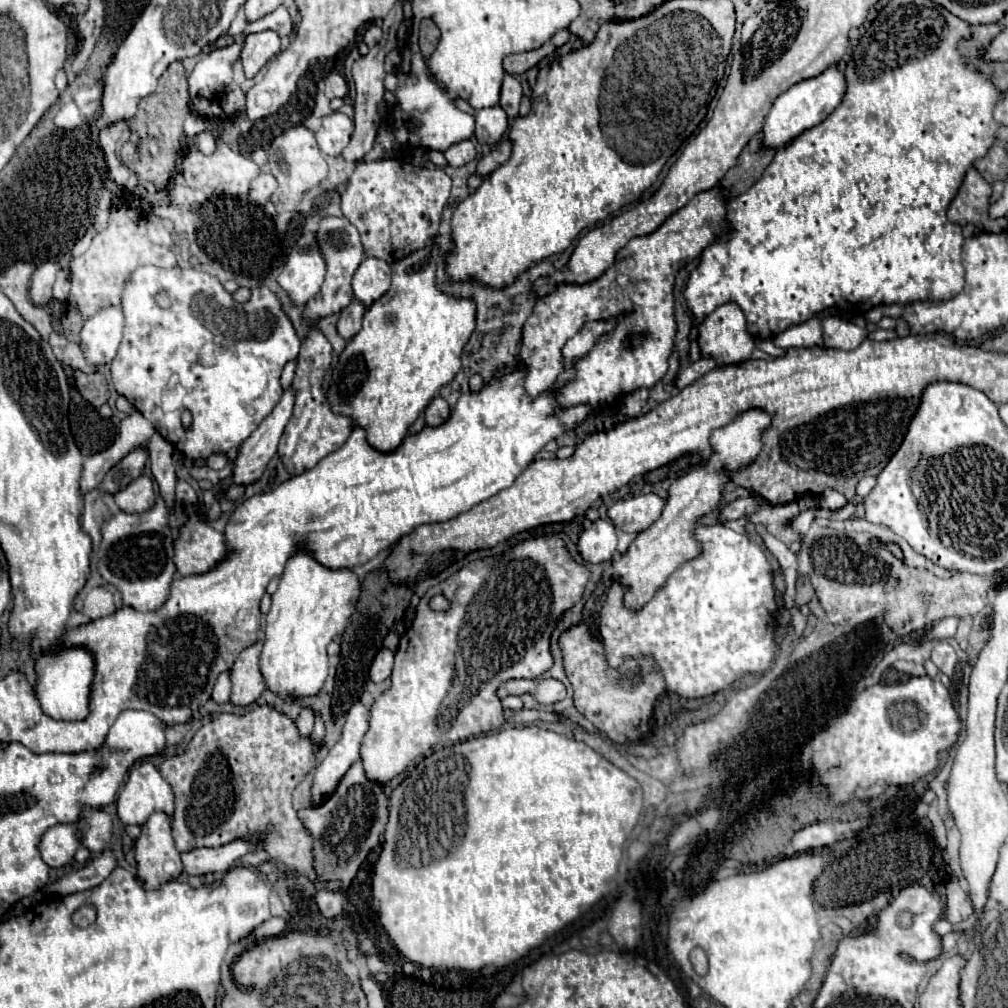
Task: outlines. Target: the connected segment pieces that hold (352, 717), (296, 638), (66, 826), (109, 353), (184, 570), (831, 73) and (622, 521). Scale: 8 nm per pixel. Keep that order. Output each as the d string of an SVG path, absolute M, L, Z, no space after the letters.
M355 703L349 709L347 723L343 727L343 735L339 743L329 749L329 755L315 771L315 783L311 789L311 801L319 805L327 799L345 775L345 771L359 759L359 747L363 741L363 735L369 727L369 709L361 707L361 703Z
M295 549L291 557L287 559L285 571L281 575L279 587L273 593L273 605L267 613L265 623L265 641L261 651L261 673L267 681L267 687L271 691L277 691L285 697L289 695L315 695L327 677L327 645L333 641L333 637L341 631L345 631L349 617L353 615L355 603L361 593L359 577L353 569L329 569L321 565L311 551L307 549Z
M59 823L43 835L39 851L49 867L63 867L73 859L77 847L81 845L81 837L77 833L77 823Z
M119 305L103 307L89 317L81 329L81 351L93 365L109 365L117 353L123 333L123 311Z
M179 481L177 483L177 499L179 503L187 503L189 505L189 515L187 515L187 523L183 525L183 531L179 535L179 539L175 541L175 563L177 563L177 571L181 575L203 575L207 571L211 571L213 567L217 567L227 555L229 555L229 547L225 541L225 535L215 531L213 527L205 525L199 515L197 515L197 493L195 489L187 483L187 481Z
M837 65L827 67L817 77L803 79L803 81L795 83L793 87L789 87L785 93L781 93L775 99L771 111L769 111L767 119L765 119L765 125L763 125L763 135L765 135L763 143L767 147L779 149L785 143L789 143L789 139L795 139L801 131L805 131L809 127L815 127L817 123L821 123L843 101L845 89L847 89L847 81L845 81L843 71Z
M641 493L623 501L617 501L609 509L609 517L613 519L615 527L627 533L641 533L649 525L653 525L665 507L665 499L655 493Z

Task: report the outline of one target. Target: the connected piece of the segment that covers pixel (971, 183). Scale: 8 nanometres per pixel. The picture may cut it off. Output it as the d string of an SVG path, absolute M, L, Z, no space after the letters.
M971 167L965 173L955 199L951 201L951 205L947 209L947 217L959 225L973 223L977 227L987 227L989 195L991 195L989 183Z

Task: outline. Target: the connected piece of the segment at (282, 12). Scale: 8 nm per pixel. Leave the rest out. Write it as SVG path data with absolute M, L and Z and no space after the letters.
M277 7L273 13L265 15L259 21L253 21L247 25L245 35L249 33L257 33L257 31L265 31L265 29L275 29L279 33L279 37L287 37L293 31L293 23L289 17L289 11L285 7Z

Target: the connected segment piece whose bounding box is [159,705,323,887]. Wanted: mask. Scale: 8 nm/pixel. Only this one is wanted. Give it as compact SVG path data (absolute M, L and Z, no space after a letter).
M255 705L245 715L221 713L197 729L185 751L165 759L159 769L175 793L173 839L177 851L183 853L193 847L223 847L237 839L249 841L253 845L261 843L273 859L305 873L319 887L319 879L311 865L313 837L297 819L297 813L291 805L291 791L315 767L321 747L323 743L315 743L311 737L303 737L295 721L277 711L273 705Z

